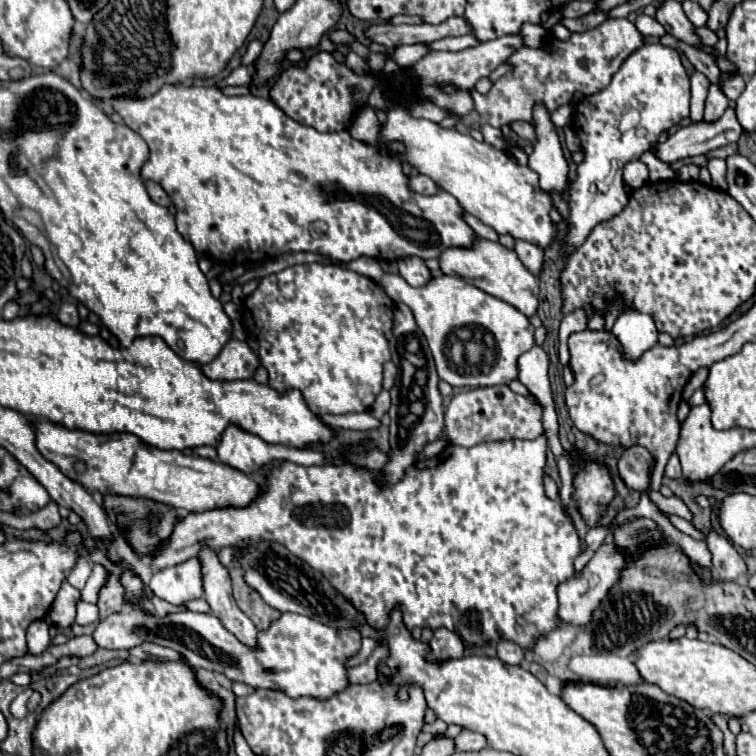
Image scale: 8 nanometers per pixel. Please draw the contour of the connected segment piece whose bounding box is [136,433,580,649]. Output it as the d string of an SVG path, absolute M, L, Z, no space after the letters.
M542 433L538 439L532 439L532 441L512 439L512 441L500 441L500 443L478 443L474 447L448 445L440 455L436 455L432 459L416 461L414 465L410 465L404 471L402 481L398 481L394 485L382 485L378 479L376 481L368 479L368 473L380 473L380 471L374 471L368 467L358 467L352 463L352 457L364 455L374 449L376 449L376 443L372 439L366 439L356 445L346 445L346 447L342 447L342 455L340 455L342 463L340 465L328 463L328 465L302 467L292 461L282 461L280 465L270 469L264 483L260 485L258 497L250 505L218 507L218 509L208 509L202 513L188 513L178 519L176 527L172 529L172 535L168 539L164 539L164 543L152 555L136 553L136 557L148 559L152 573L156 573L156 571L162 571L164 567L180 565L180 563L196 557L196 553L202 545L232 547L232 545L236 545L240 541L248 541L248 539L254 539L254 541L268 539L268 541L278 541L278 543L286 545L294 555L298 555L300 559L310 563L314 569L318 569L346 599L350 599L354 603L354 607L358 607L366 615L368 623L376 629L384 627L384 621L388 619L388 613L394 605L402 607L402 619L408 629L412 629L412 627L432 627L432 629L446 627L450 631L456 631L462 637L462 641L470 647L486 645L488 641L496 643L500 639L508 639L508 641L518 643L522 649L530 649L538 635L546 635L548 631L556 629L556 625L560 623L556 617L556 609L558 609L556 587L558 587L558 583L562 583L574 575L574 557L580 555L580 539L578 539L572 523L568 521L568 517L562 513L562 505L544 495L544 465L546 465L546 451L548 451L546 433Z

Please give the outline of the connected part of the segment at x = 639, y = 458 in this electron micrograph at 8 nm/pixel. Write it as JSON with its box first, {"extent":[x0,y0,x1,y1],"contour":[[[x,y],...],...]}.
{"extent":[618,447,652,491],"contour":[[[628,447],[626,449],[626,453],[618,461],[618,471],[628,487],[646,491],[650,459],[652,457],[644,447]]]}

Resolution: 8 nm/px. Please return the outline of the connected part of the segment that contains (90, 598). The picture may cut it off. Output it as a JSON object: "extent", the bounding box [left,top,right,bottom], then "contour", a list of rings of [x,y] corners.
{"extent":[82,563,108,603],"contour":[[[96,563],[96,565],[92,567],[92,575],[90,575],[86,587],[82,589],[82,599],[88,601],[88,603],[98,603],[98,595],[100,595],[100,591],[102,591],[102,587],[106,585],[106,581],[108,581],[108,571],[106,571],[106,567],[100,565],[100,563]]]}

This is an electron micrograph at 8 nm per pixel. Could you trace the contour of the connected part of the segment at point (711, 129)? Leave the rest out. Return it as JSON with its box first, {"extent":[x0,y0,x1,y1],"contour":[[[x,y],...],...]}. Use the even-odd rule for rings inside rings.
{"extent":[654,107,742,163],"contour":[[[728,107],[726,113],[714,123],[690,123],[678,127],[664,143],[656,143],[654,155],[664,163],[676,163],[684,157],[702,155],[730,143],[736,143],[742,135],[742,127],[734,115],[734,109]]]}

